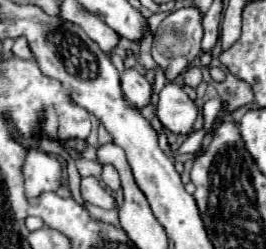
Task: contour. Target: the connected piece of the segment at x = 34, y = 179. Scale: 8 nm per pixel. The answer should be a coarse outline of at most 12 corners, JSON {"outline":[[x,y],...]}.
{"outline":[[39,148],[23,162],[25,196],[57,192],[65,164]]}

